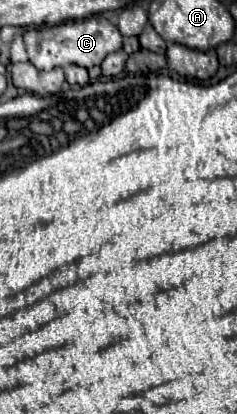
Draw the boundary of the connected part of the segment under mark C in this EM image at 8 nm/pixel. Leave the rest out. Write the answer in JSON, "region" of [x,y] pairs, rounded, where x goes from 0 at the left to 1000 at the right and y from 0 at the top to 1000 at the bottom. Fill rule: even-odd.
{"region":[[[426,39],[359,43],[333,53],[274,53],[224,68],[131,68],[97,82],[105,116],[122,130],[122,150],[156,159],[156,169],[224,169],[241,159],[325,155],[350,164],[392,164],[435,150],[435,140],[468,126],[511,121],[511,82],[494,63]]]}

